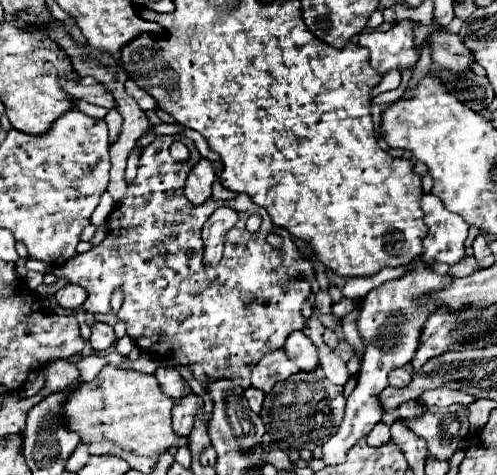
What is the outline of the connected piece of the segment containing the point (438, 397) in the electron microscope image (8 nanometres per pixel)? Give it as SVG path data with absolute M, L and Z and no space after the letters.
M434 389L434 391L426 391L420 399L422 399L428 407L430 407L430 405L450 407L450 405L454 405L454 403L468 407L470 403L476 401L476 397L466 395L466 393L462 393L462 391L452 391L452 389Z

